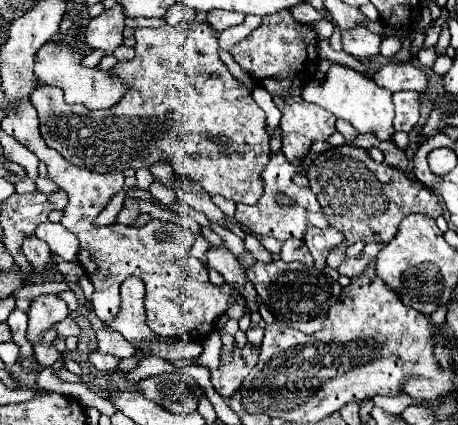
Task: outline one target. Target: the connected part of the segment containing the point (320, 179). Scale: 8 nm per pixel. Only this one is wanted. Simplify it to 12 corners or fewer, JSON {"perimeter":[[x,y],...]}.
{"perimeter":[[343,144],[307,178],[351,244],[389,242],[407,214],[441,216],[405,172]]}

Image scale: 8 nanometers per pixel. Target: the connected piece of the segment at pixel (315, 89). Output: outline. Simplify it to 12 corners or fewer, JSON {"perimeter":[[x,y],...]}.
{"perimeter":[[341,64],[301,97],[391,140],[391,92]]}

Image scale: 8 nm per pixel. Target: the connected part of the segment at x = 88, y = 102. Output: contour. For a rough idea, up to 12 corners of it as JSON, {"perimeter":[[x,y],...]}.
{"perimeter":[[51,40],[35,56],[39,84],[67,104],[111,108],[127,92],[111,72]]}

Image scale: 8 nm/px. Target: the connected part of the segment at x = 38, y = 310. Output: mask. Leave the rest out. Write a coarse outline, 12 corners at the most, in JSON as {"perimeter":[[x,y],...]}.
{"perimeter":[[57,294],[31,302],[27,338],[35,344],[45,328],[69,316]]}

